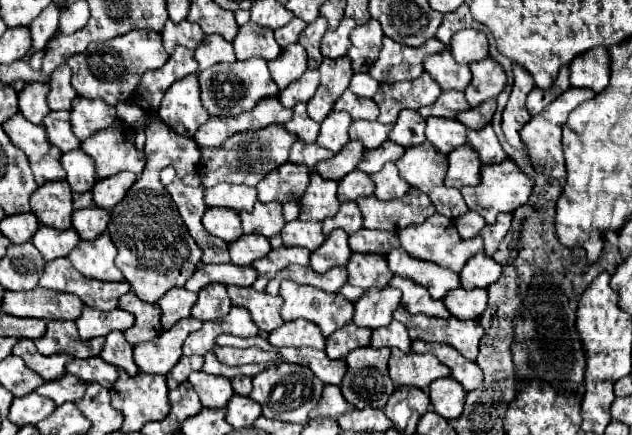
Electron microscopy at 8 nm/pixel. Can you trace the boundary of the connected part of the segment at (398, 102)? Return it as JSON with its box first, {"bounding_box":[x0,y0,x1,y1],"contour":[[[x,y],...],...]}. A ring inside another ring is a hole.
{"bounding_box":[377,72,442,124],"contour":[[[423,72],[415,80],[407,82],[395,82],[395,84],[381,84],[377,90],[377,106],[379,106],[379,122],[383,124],[393,124],[397,120],[397,114],[403,108],[409,110],[419,110],[419,106],[433,104],[439,97],[442,90],[427,72]],[[425,86],[427,86],[427,96],[425,96]],[[419,94],[421,104],[419,104]]]}

